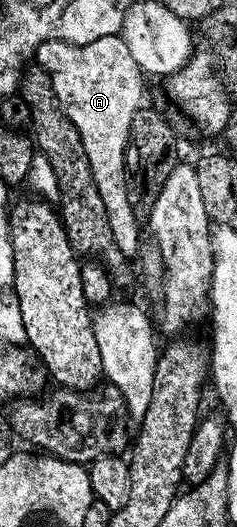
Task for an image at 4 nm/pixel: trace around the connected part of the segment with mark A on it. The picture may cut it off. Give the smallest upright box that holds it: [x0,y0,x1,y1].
[34,35,145,257]

